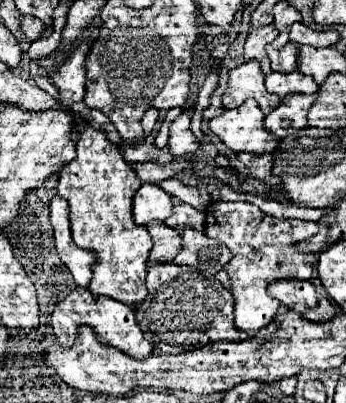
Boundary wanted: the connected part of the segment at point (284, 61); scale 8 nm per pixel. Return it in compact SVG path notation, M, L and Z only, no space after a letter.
M287 42L279 50L273 48L273 46L269 46L265 50L267 50L267 56L271 60L271 70L277 70L277 72L285 72L287 74L287 72L293 72L297 68L297 58L295 58L297 44Z

